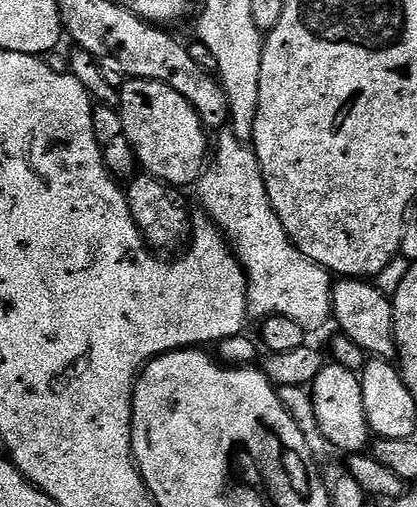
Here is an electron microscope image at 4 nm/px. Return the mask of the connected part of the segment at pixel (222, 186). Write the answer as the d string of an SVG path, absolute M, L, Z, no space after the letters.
M230 127L223 128L217 134L218 146L213 146L212 156L203 168L196 182L198 201L207 218L217 225L218 230L230 246L231 253L242 265L246 273L246 316L251 322L261 323L268 317L292 319L300 328L313 331L332 317L332 291L334 281L330 270L317 265L308 255L304 255L293 245L284 231L272 203L268 199L268 187L262 178L262 168L258 156L247 142L236 137Z

